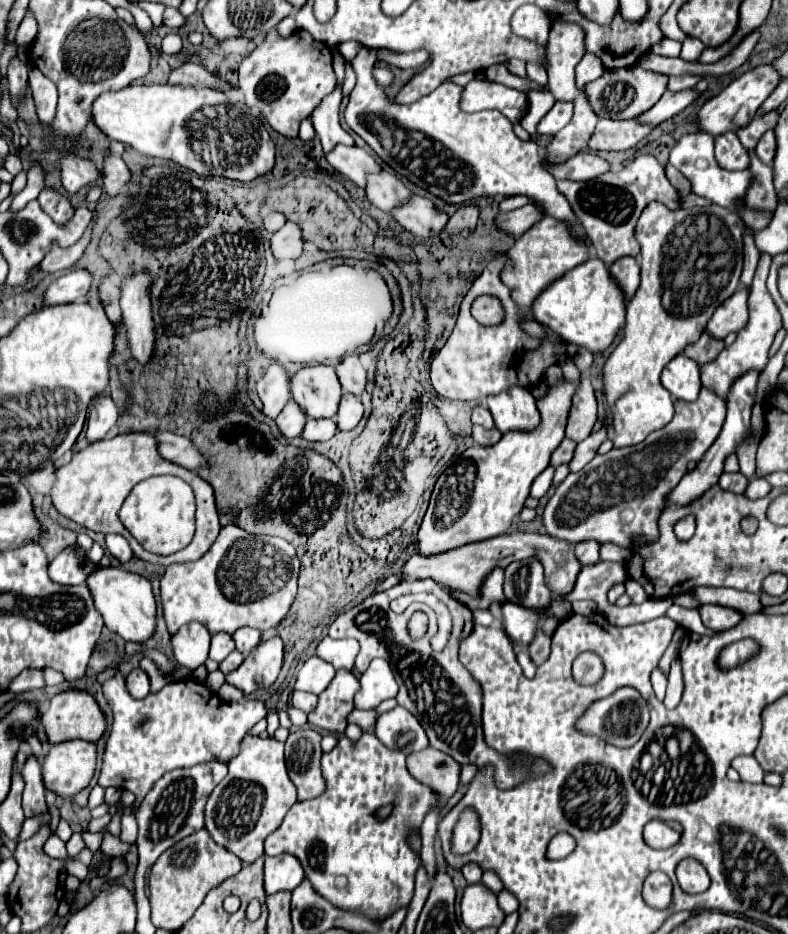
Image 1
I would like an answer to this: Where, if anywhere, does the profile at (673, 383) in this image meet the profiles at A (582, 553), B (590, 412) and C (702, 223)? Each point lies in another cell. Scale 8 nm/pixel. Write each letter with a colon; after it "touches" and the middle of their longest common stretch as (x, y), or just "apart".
A: apart
B: apart
C: touches (662, 371)

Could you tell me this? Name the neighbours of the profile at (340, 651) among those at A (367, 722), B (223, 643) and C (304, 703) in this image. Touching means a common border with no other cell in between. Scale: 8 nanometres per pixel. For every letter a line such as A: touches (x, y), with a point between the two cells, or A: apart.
A: apart
B: apart
C: apart

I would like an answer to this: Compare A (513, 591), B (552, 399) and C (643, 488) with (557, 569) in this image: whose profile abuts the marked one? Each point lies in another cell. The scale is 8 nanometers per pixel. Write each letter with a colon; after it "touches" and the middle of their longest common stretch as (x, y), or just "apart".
A: touches (543, 573)
B: touches (459, 546)
C: touches (557, 538)

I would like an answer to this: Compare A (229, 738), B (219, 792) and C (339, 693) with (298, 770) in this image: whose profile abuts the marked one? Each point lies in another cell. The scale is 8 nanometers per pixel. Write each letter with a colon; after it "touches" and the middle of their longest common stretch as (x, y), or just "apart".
A: apart
B: touches (288, 773)
C: touches (316, 728)

